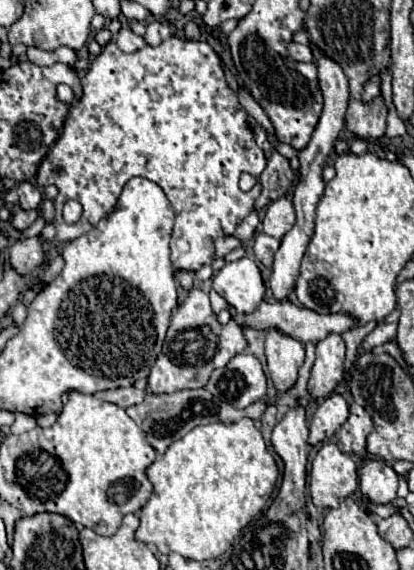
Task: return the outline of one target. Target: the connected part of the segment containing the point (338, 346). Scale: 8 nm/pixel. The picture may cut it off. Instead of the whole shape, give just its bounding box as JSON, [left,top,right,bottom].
[308,334,346,398]

